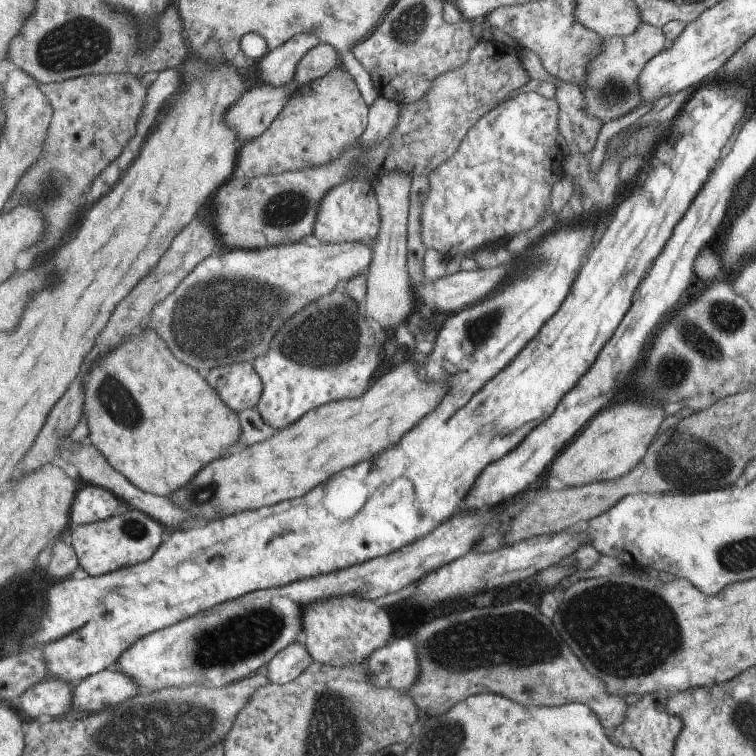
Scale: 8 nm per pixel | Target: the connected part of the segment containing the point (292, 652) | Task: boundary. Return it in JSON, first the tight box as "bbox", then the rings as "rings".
{"bbox":[267,642,315,684],"rings":[[[297,642],[279,652],[279,656],[267,666],[269,684],[291,684],[293,680],[299,680],[299,676],[303,676],[313,662],[315,658],[307,646]]]}

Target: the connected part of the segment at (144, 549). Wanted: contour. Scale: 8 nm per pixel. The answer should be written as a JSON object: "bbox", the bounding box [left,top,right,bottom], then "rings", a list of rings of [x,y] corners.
{"bbox":[71,508,165,578],"rings":[[[127,508],[123,514],[113,516],[107,522],[79,526],[79,528],[73,526],[71,544],[75,546],[75,550],[79,554],[81,568],[89,576],[99,578],[99,576],[121,572],[125,568],[137,568],[139,564],[151,562],[155,558],[155,554],[159,552],[159,548],[163,546],[163,534],[165,534],[165,526],[159,520],[155,520],[147,512]]]}

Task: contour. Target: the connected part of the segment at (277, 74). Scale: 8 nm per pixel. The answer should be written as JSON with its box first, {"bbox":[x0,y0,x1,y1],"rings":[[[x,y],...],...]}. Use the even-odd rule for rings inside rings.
{"bbox":[259,34,323,86],"rings":[[[299,34],[293,36],[285,46],[277,48],[275,52],[269,52],[259,62],[259,78],[261,82],[269,86],[285,86],[289,84],[299,70],[301,60],[317,46],[321,46],[323,40],[317,34]]]}

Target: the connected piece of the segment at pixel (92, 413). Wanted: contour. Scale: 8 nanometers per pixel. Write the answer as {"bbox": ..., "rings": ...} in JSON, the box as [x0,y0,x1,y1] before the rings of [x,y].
{"bbox":[85,332,243,498],"rings":[[[155,332],[127,340],[93,370],[85,384],[89,384],[85,412],[91,426],[91,442],[103,450],[115,470],[149,494],[163,498],[177,494],[177,490],[185,488],[203,468],[235,452],[237,442],[243,440],[241,416],[207,384],[205,374],[175,358],[171,348],[155,336]]]}

